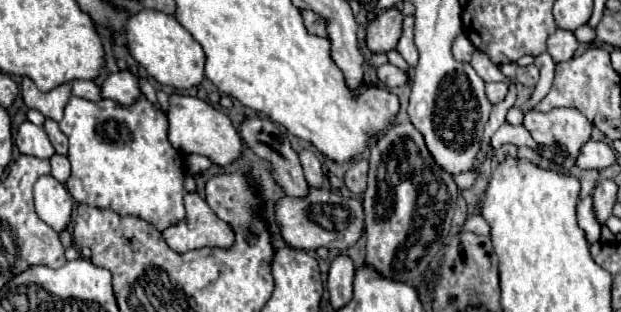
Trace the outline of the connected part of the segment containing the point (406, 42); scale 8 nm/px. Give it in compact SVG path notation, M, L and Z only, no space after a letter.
M405 16L405 20L403 20L403 34L399 38L397 52L407 60L409 66L417 64L419 54L417 54L417 48L413 44L413 16Z

